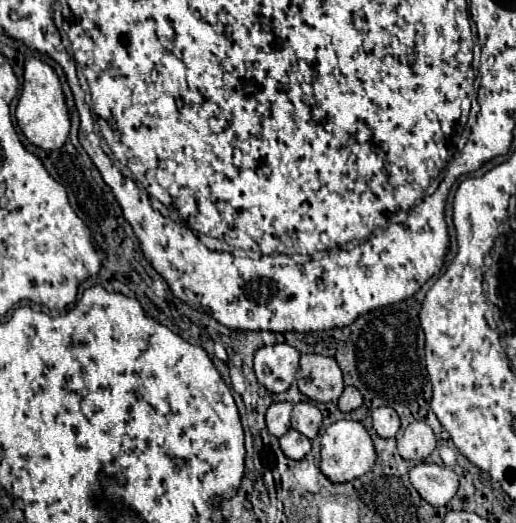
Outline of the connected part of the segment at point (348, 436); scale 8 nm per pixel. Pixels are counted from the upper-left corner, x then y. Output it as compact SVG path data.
M339 420L333 422L323 438L321 438L321 472L331 482L349 482L353 478L359 478L375 464L375 448L369 432L361 422L355 420Z

